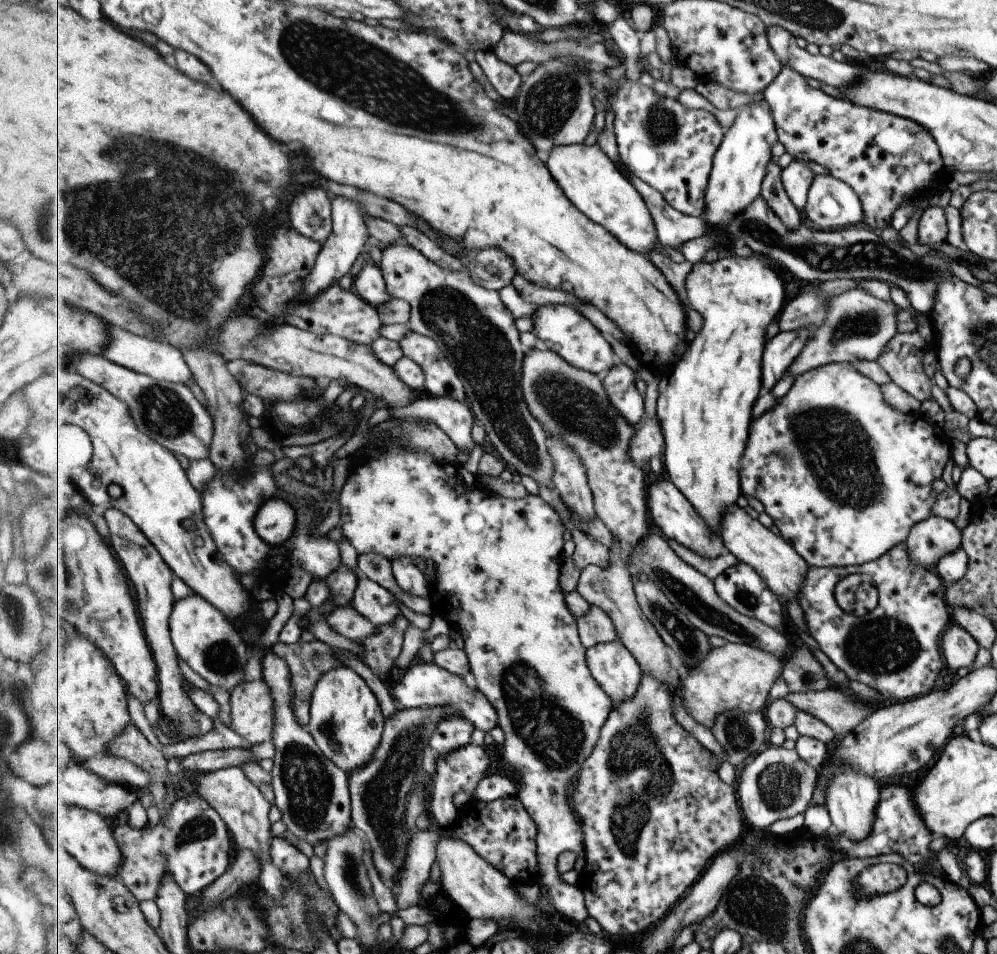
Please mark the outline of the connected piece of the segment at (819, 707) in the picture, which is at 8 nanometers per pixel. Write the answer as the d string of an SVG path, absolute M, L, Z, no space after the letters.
M842 689L808 693L790 692L785 699L790 700L800 711L812 714L826 724L838 739L875 711L871 708L871 702L867 704L850 693L846 695Z

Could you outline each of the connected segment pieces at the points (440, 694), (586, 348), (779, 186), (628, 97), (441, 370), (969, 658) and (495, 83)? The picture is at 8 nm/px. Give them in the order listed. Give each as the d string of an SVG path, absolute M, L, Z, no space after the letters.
M437 663L410 665L403 678L393 688L394 700L401 709L443 707L462 713L478 729L491 732L499 722L499 715L494 704L474 685L471 679L453 674Z
M543 305L533 313L531 319L534 334L569 364L600 376L614 367L617 358L611 344L605 340L605 334L577 308L569 305Z
M774 162L767 167L766 178L762 184L762 196L781 217L788 228L796 229L801 223L801 212L791 200L782 179L783 167Z
M578 57L557 58L568 63L573 63L573 60L575 60L578 67L590 76L594 88L601 86L598 92L605 92L605 89L610 89L610 93L607 94L604 102L606 102L606 99L610 99L608 102L611 103L611 107L606 106L606 108L611 108L615 114L614 132L618 154L628 170L661 191L669 204L679 212L692 217L703 217L706 212L706 192L710 186L710 174L714 167L714 158L727 133L717 122L717 118L707 110L685 108L677 99L663 98L651 87L648 87L645 82L633 82L633 80L624 76L625 82L622 82L622 78L616 84L613 84L605 72L598 75L593 74L591 66L584 59Z
M411 330L400 340L400 345L406 356L424 370L426 383L423 394L451 397L469 404L463 382L433 338Z
M955 622L947 624L940 636L940 656L947 667L955 670L961 666L971 669L979 648L976 640Z
M475 52L476 62L481 66L487 81L502 99L515 100L521 84L525 81L513 65L503 62L495 52Z

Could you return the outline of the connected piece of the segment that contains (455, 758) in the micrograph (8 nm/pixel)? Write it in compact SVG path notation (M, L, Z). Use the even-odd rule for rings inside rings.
M468 744L466 747L458 748L457 751L450 752L450 755L438 756L436 760L437 772L433 777L434 792L429 810L432 811L432 815L444 829L451 828L458 818L459 812L455 808L455 802L453 802L455 794L457 792L473 794L479 783L485 778L487 766L487 752L485 752L485 748L477 744Z

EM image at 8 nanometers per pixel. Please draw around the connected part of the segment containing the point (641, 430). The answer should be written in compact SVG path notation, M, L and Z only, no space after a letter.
M658 417L645 418L636 426L635 436L632 438L631 456L641 467L645 466L653 456L662 458L665 450L665 437Z

